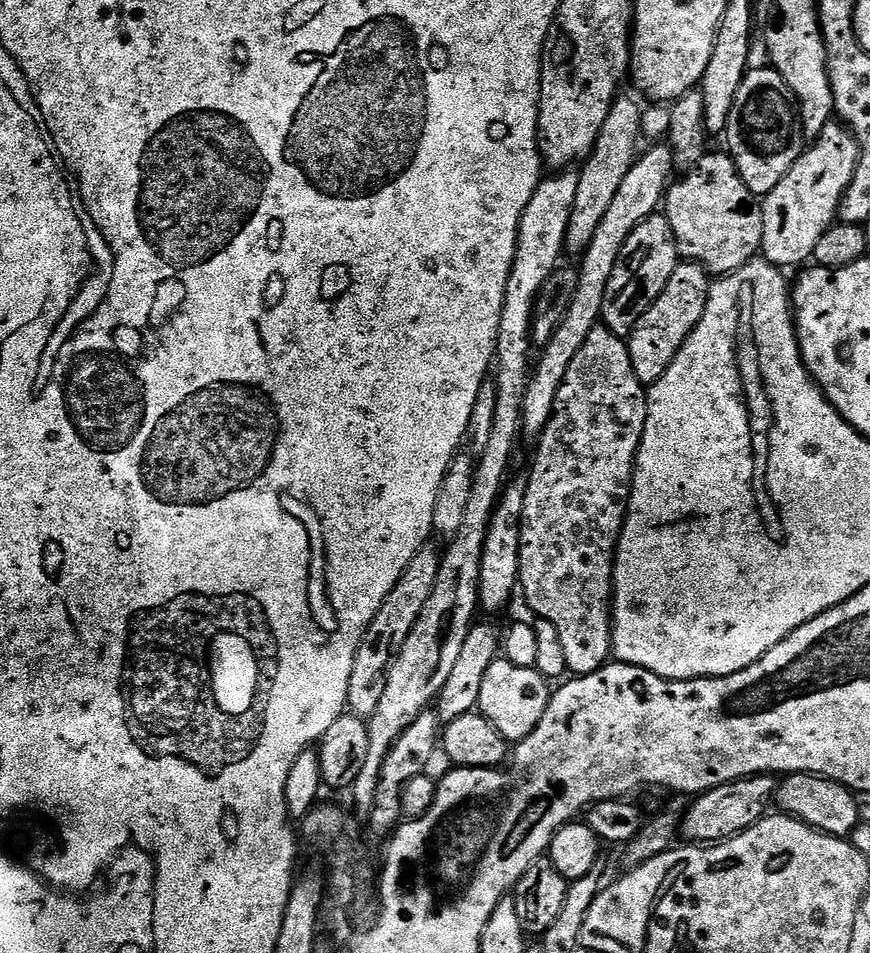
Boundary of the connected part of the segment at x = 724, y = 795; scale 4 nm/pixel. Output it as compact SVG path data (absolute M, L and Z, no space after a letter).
M761 774L758 776L743 776L740 780L731 780L708 792L701 792L688 808L688 813L683 813L680 830L685 841L695 842L700 846L729 840L739 832L746 831L758 821L769 815L776 798L778 780L775 775Z

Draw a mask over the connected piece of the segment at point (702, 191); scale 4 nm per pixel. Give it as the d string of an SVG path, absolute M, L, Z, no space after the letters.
M709 151L696 163L691 172L680 178L680 181L677 179L667 189L666 199L662 204L663 215L667 216L674 230L676 249L681 257L684 260L692 260L695 264L701 264L716 278L726 276L729 272L736 272L744 264L757 259L764 229L762 226L764 209L761 201L746 186L746 182L742 182L731 156L720 152Z

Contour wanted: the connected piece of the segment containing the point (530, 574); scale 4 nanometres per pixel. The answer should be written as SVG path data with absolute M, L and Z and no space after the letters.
M598 326L594 330L590 330L590 334L586 338L582 350L578 350L578 354L570 361L570 366L566 370L566 378L562 378L562 386L558 390L558 398L554 398L554 410L550 422L546 425L543 432L538 437L540 445L536 448L536 461L532 464L532 473L526 476L528 485L526 486L526 502L522 510L522 518L520 519L520 578L518 581L519 591L524 592L524 600L530 607L536 611L535 615L546 622L554 622L554 626L558 630L558 638L562 638L562 651L566 654L566 666L568 672L573 677L585 676L586 674L594 674L599 668L603 668L605 664L609 663L612 656L612 569L616 563L616 544L620 540L620 531L624 528L624 518L628 515L628 499L632 497L632 472L636 468L636 452L640 448L640 439L644 433L646 426L646 414L648 413L648 394L645 385L641 384L640 379L634 374L634 366L630 362L630 354L628 353L628 346L623 336L616 336L609 328Z

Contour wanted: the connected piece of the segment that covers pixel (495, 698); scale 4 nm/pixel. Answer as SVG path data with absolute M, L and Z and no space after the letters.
M497 658L486 670L486 678L482 678L478 711L495 726L504 740L519 742L536 729L538 722L542 722L542 714L546 714L546 706L552 693L548 677L538 669L514 666L514 662Z

